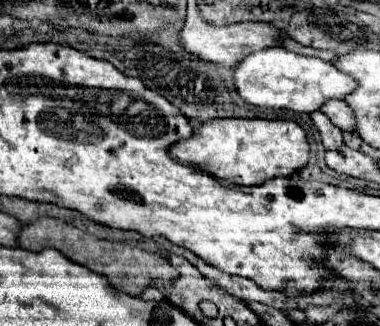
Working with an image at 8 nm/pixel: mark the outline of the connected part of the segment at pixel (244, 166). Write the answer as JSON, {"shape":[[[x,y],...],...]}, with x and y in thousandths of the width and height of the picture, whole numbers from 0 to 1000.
{"shape":[[[568,362],[532,374],[500,423],[447,448],[447,479],[463,497],[526,515],[542,534],[611,564],[674,571],[726,540],[763,540],[811,497],[811,436],[800,399],[774,368],[642,368]]]}

